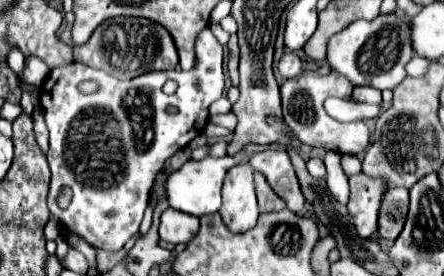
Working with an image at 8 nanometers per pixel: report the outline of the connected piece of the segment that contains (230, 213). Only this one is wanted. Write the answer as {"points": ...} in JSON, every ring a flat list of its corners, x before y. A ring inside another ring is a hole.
{"points":[[250,164,230,168,222,186,222,208,218,212,232,232,254,228,258,220,258,204,254,192,254,170]]}

